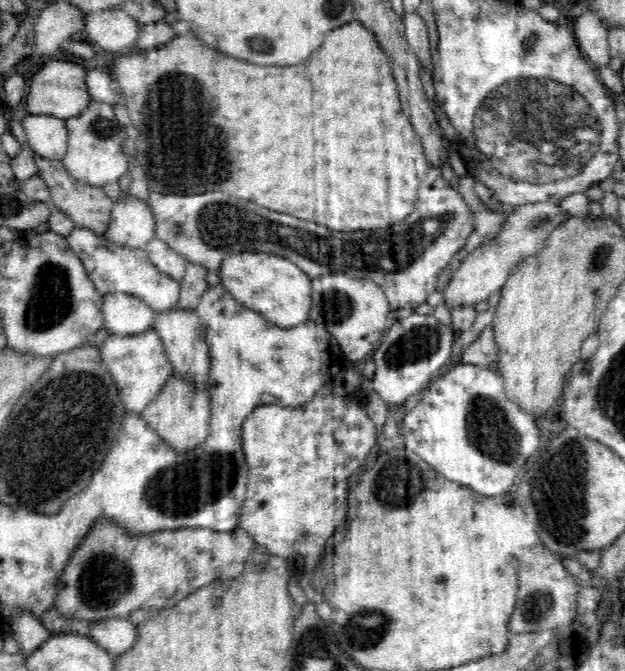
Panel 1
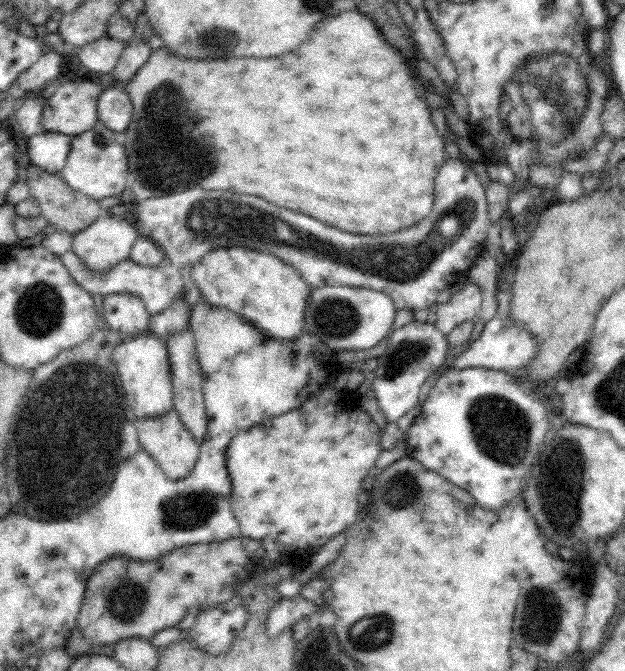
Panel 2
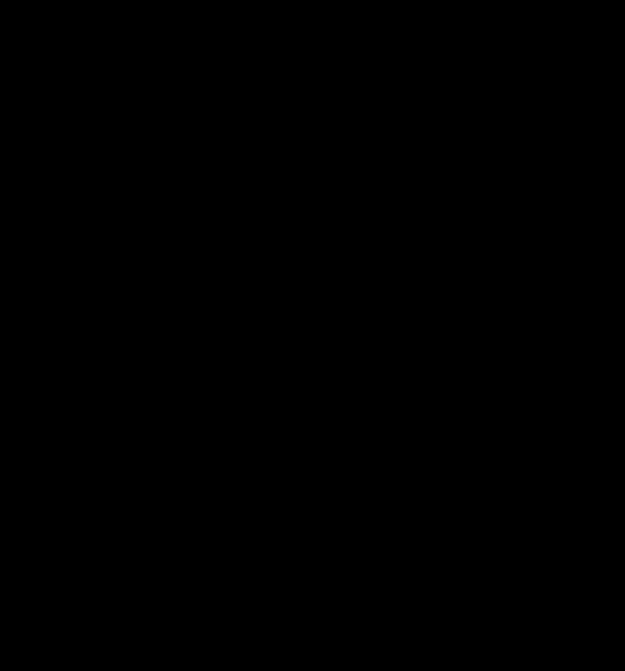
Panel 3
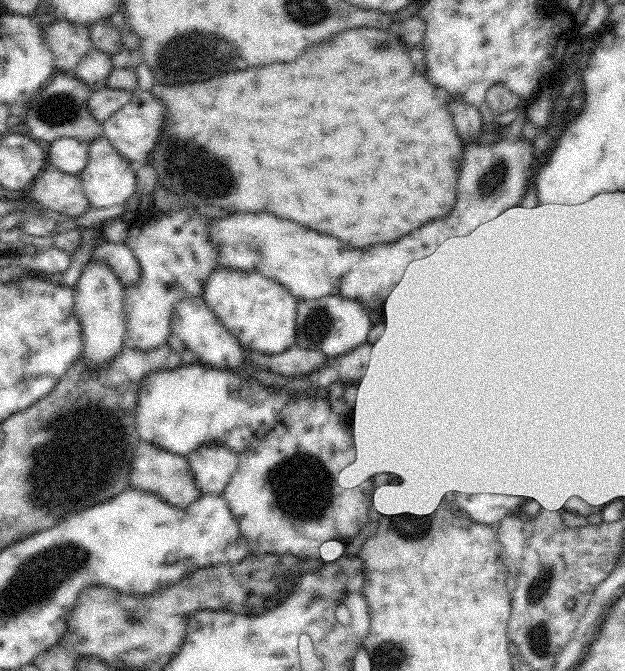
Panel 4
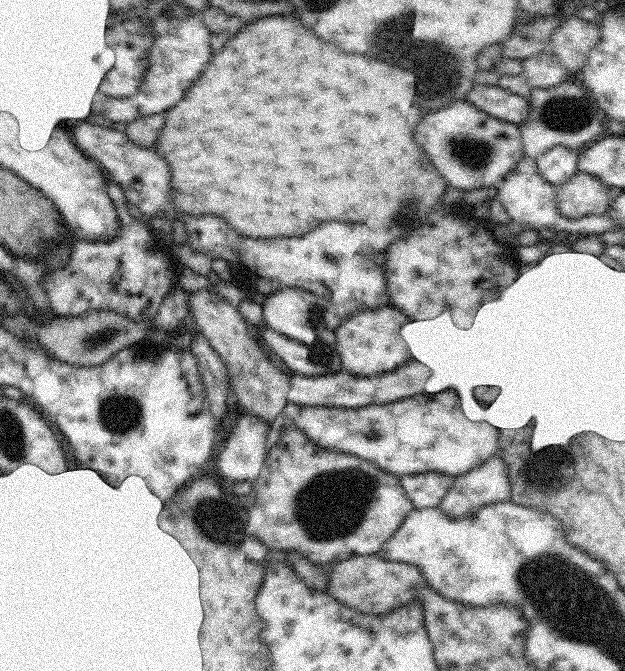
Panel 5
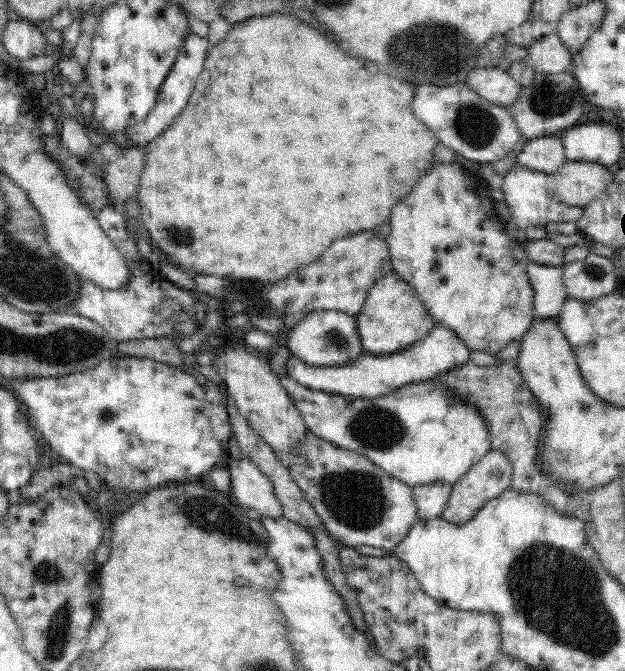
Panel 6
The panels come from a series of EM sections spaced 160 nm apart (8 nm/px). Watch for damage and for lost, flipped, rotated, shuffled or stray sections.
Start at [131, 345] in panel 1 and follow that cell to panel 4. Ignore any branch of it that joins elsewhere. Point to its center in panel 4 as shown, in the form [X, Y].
[182, 411]

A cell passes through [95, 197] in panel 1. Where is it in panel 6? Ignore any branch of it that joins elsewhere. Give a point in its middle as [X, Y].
[577, 184]

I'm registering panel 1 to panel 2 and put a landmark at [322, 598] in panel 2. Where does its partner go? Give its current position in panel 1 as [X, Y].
[318, 598]

